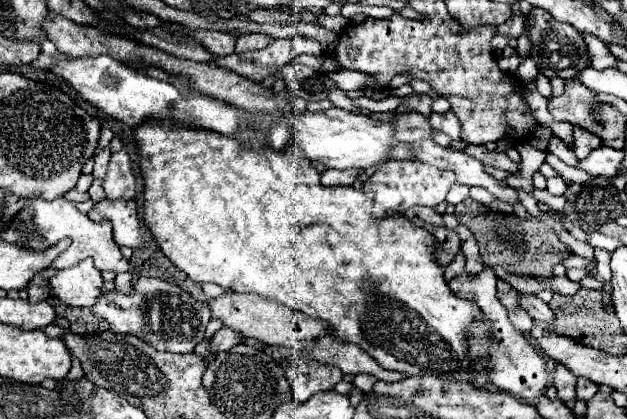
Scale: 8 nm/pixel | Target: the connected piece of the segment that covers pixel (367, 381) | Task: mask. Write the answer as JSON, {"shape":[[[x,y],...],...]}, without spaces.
{"shape":[[[356,375],[354,377],[354,387],[356,389],[360,389],[362,393],[368,393],[368,391],[372,391],[372,387],[376,385],[376,377],[370,377],[370,375]]]}

